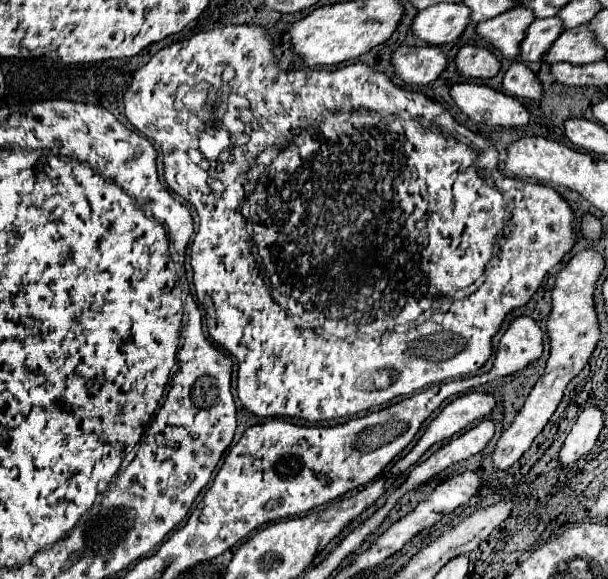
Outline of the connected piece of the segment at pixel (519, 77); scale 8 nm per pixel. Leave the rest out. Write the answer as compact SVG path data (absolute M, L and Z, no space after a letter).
M522 63L510 65L510 69L504 73L504 89L514 97L534 99L534 101L542 99L542 93L544 93L544 87L536 77L536 73Z

